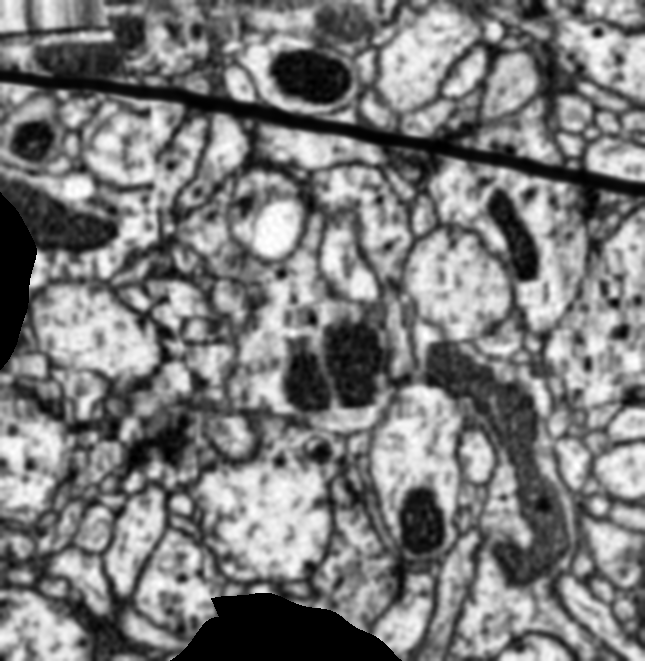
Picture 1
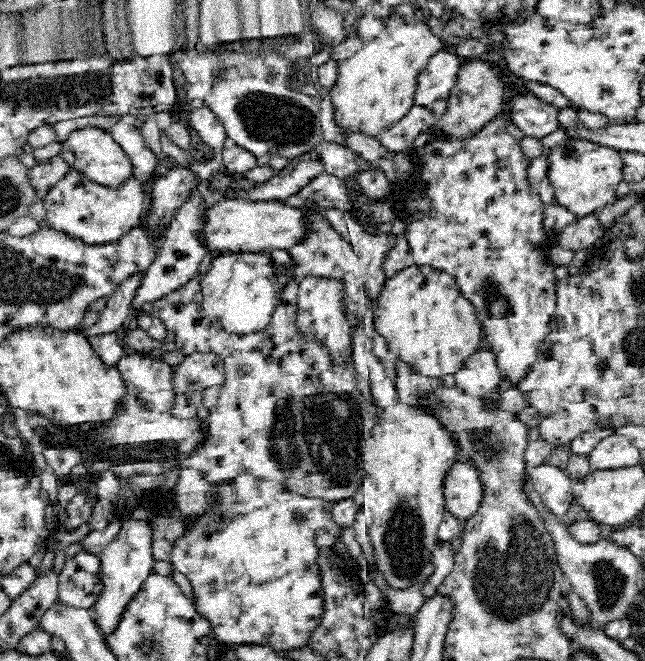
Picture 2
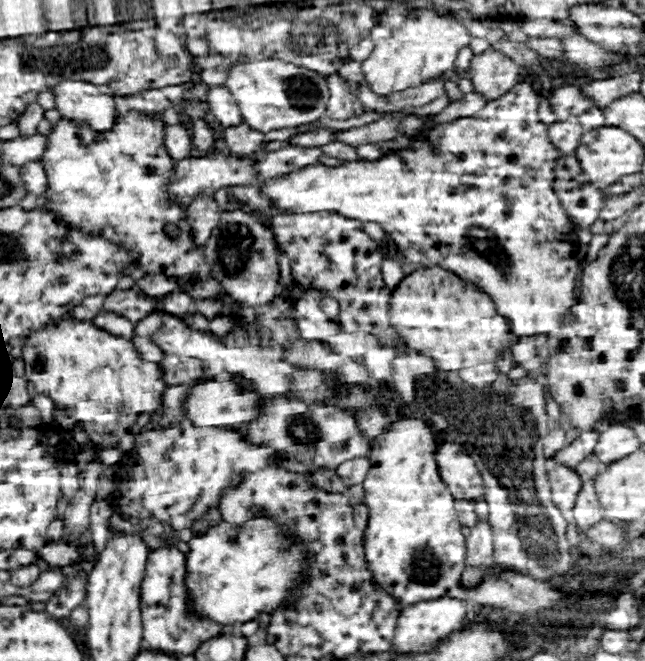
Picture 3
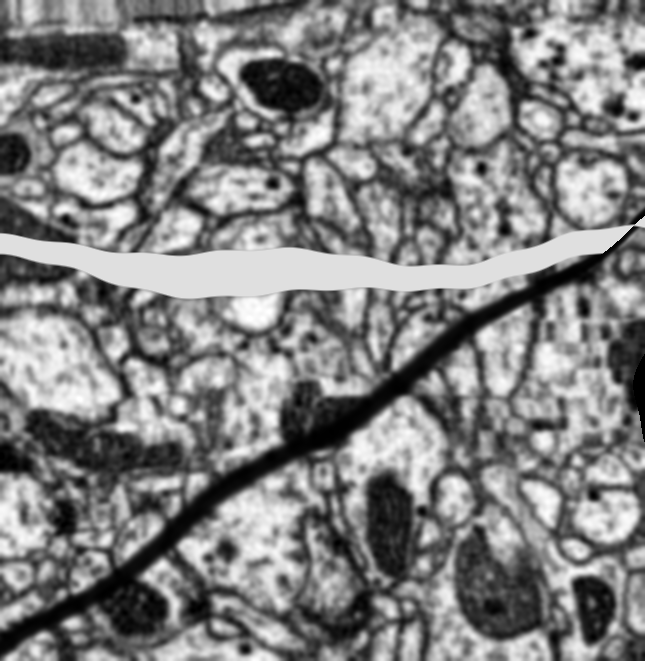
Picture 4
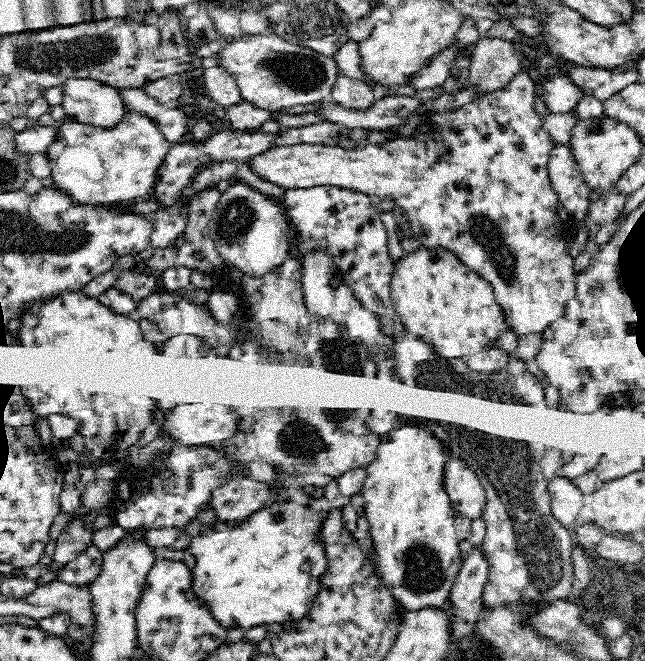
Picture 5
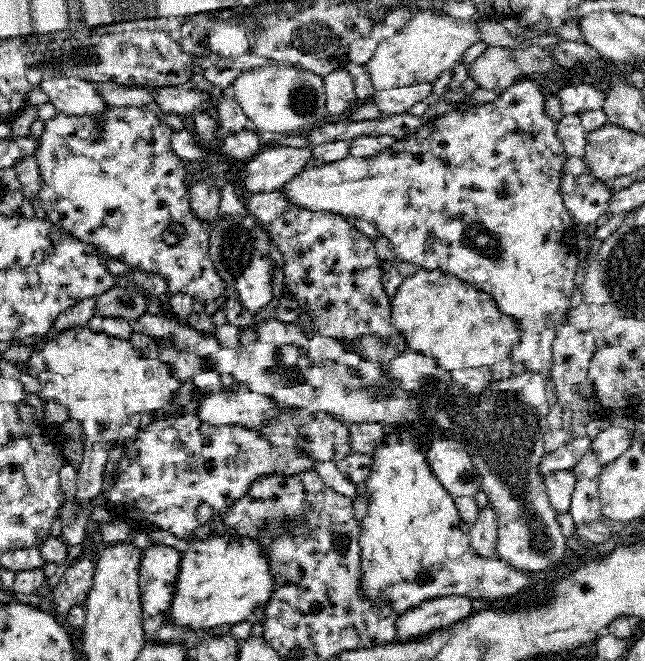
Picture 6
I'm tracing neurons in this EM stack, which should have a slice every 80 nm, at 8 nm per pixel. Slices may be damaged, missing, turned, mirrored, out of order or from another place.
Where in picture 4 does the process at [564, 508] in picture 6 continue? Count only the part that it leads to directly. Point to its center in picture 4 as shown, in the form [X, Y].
[545, 501]

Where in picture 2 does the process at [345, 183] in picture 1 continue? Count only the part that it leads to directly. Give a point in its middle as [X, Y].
[322, 252]

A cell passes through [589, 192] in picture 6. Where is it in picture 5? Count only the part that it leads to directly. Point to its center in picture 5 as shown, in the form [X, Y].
[575, 197]

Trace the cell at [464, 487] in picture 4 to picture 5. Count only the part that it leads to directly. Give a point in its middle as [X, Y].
[469, 498]

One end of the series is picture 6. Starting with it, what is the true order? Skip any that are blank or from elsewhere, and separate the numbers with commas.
6, 3, 5, 1, 2, 4

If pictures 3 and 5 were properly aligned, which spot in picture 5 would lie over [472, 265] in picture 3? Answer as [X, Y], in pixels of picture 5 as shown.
[473, 252]

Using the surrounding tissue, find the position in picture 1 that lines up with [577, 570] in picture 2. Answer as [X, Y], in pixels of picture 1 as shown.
[593, 544]

